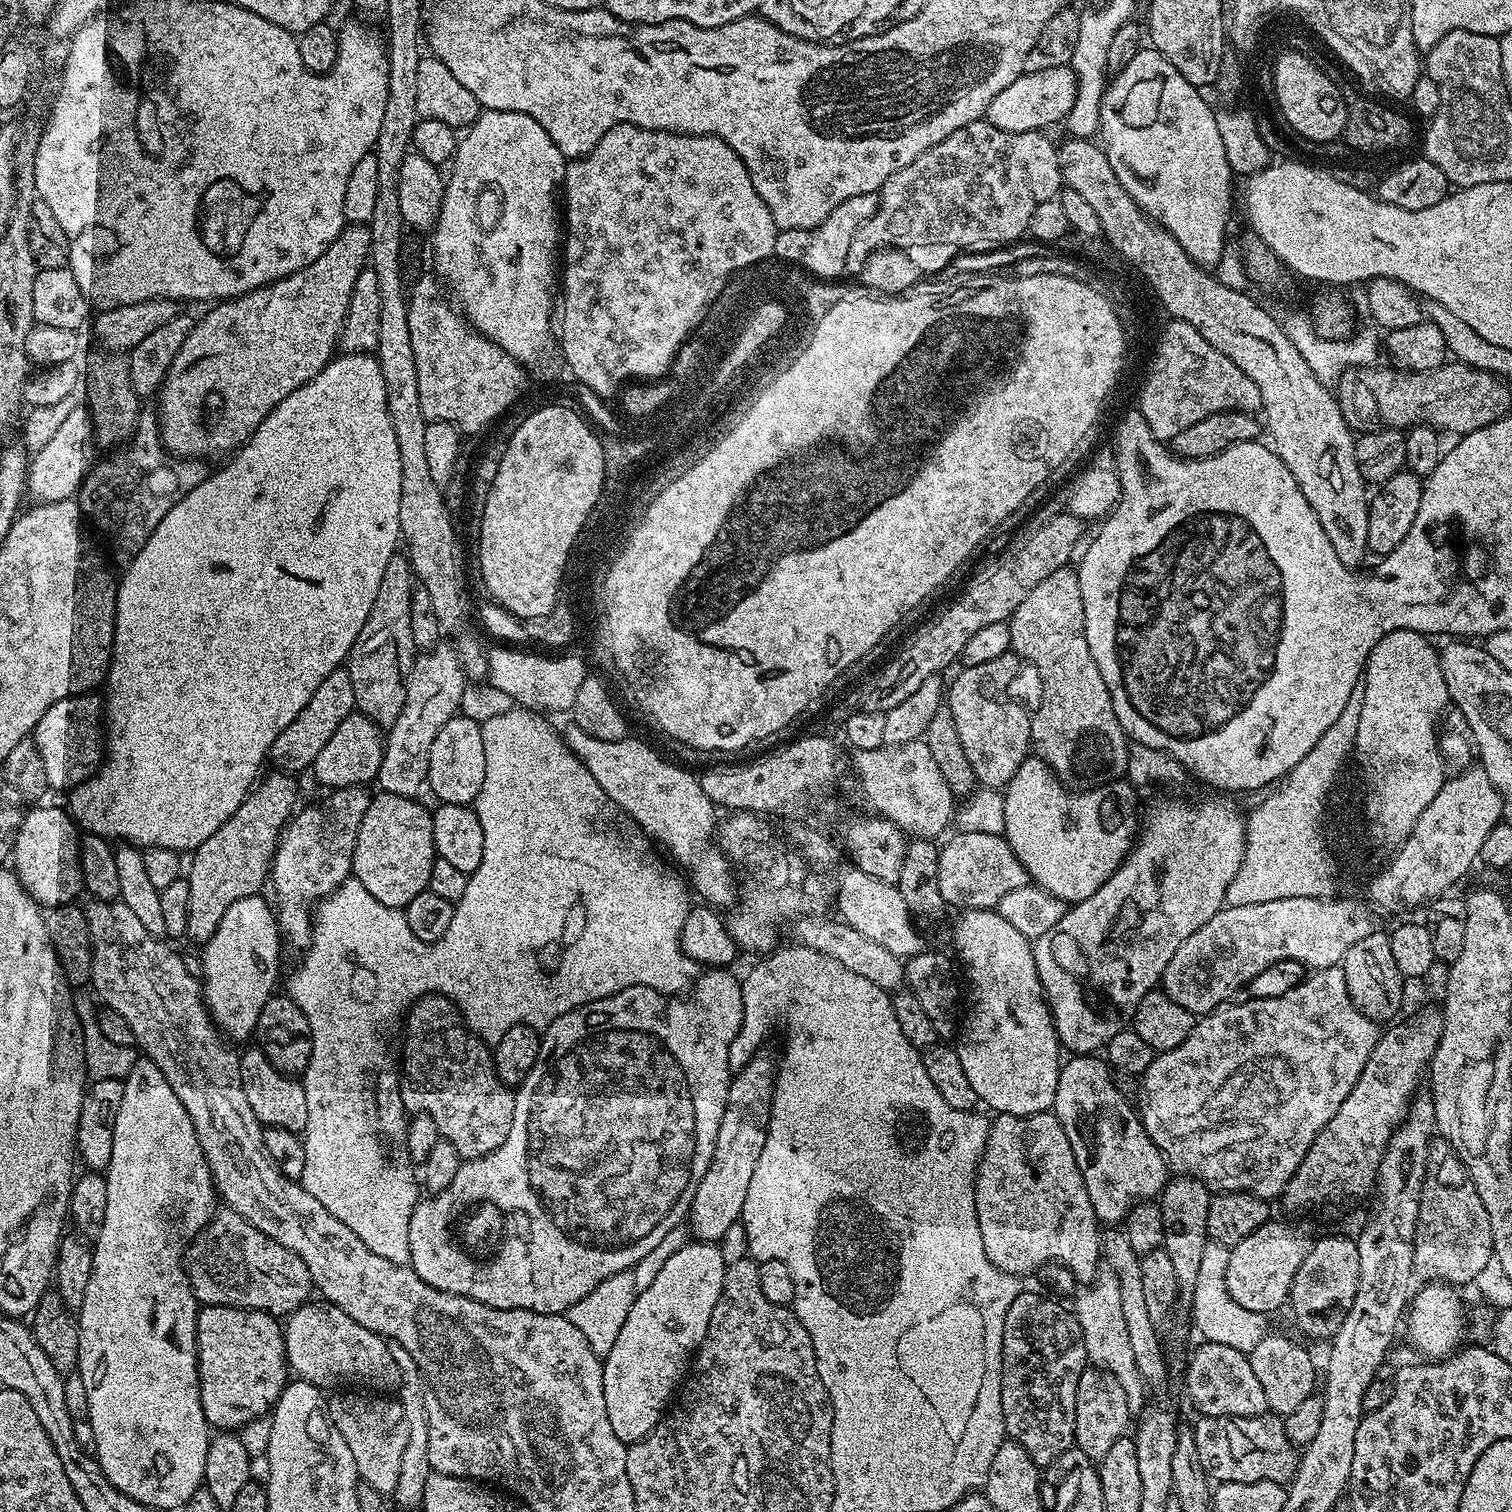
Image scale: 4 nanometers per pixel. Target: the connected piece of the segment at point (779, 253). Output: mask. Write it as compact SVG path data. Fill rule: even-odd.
M879 192L870 194L858 194L854 198L846 198L842 206L834 206L834 210L822 222L813 228L806 230L780 230L777 231L774 242L775 259L785 264L793 264L805 270L811 277L817 277L822 281L835 281L845 275L846 253L850 251L850 242L854 242L854 234L867 222L878 210L880 201Z

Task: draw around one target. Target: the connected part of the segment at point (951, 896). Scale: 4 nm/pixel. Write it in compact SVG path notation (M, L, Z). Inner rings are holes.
M960 830L945 845L942 844L938 860L938 890L942 894L945 905L956 906L958 910L969 908L991 908L995 909L998 902L1002 902L1005 894L1010 894L1010 890L1018 890L1022 886L1030 883L1028 871L1018 862L1014 850L1008 845L1008 841L1003 835L978 834Z

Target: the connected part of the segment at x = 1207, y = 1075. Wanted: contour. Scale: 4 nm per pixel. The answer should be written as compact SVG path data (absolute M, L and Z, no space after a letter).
M1340 966L1315 969L1301 984L1286 989L1281 996L1264 996L1261 1000L1244 1000L1241 1004L1236 1003L1229 1003L1217 1011L1201 1015L1193 1023L1190 1034L1186 1042L1182 1042L1182 1046L1174 1046L1174 1050L1153 1055L1150 1066L1138 1080L1138 1092L1140 1088L1138 1115L1144 1124L1146 1134L1154 1142L1154 1146L1158 1146L1173 1173L1195 1177L1216 1194L1249 1192L1251 1196L1272 1202L1275 1201L1275 1196L1276 1199L1283 1197L1284 1189L1287 1188L1290 1178L1296 1176L1298 1166L1306 1158L1314 1138L1318 1138L1326 1122L1330 1122L1330 1118L1338 1114L1338 1106L1346 1102L1346 1094L1354 1090L1358 1074L1362 1074L1378 1042L1381 1029L1377 1021L1366 1018L1366 1014L1362 1014L1358 1006L1354 1006L1350 990L1346 990L1346 974Z

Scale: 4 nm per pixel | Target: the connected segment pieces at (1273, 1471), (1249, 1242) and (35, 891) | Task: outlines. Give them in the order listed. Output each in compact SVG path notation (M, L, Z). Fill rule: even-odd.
M1275 1414L1263 1416L1200 1416L1194 1424L1194 1446L1198 1446L1198 1462L1213 1481L1287 1482L1296 1473L1297 1445L1291 1444L1284 1433L1284 1421Z
M1269 1219L1267 1224L1258 1226L1250 1238L1242 1238L1242 1242L1231 1245L1226 1262L1226 1290L1238 1306L1246 1310L1273 1314L1280 1307L1289 1303L1292 1294L1292 1283L1294 1274L1298 1274L1298 1266L1306 1262L1306 1254L1312 1249L1314 1236L1311 1236L1300 1224L1287 1224L1284 1220Z
M32 806L25 811L24 821L22 826L18 826L18 838L14 838L14 850L10 857L11 871L15 872L16 877L20 885L26 890L26 894L30 894L30 898L36 900L36 903L40 905L41 909L49 910L56 908L63 904L73 903L77 898L76 895L81 895L84 892L84 879L82 878L82 866L80 865L80 838L81 833L78 831L78 825L71 815L63 807L60 808L40 808L44 806Z

